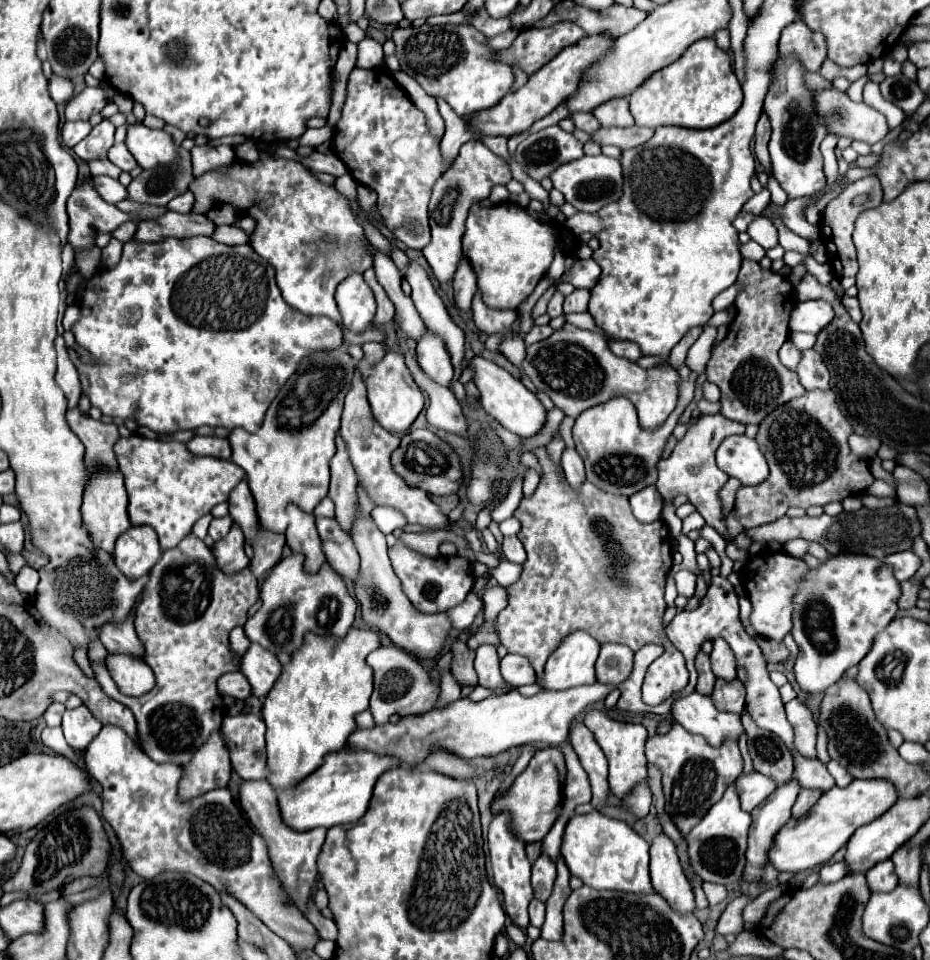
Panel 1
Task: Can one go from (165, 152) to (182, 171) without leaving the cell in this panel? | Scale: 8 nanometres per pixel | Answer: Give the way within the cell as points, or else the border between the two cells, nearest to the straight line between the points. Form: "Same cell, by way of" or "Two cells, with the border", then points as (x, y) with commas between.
Two cells, with the border (144, 169), (151, 169), (161, 164), (170, 164), (178, 160), (179, 155), (172, 136), (163, 129)

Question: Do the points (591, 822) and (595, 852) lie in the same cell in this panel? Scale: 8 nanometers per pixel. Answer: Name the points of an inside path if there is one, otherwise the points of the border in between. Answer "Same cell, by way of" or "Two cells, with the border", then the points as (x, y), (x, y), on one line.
Same cell, by way of (590, 837)

